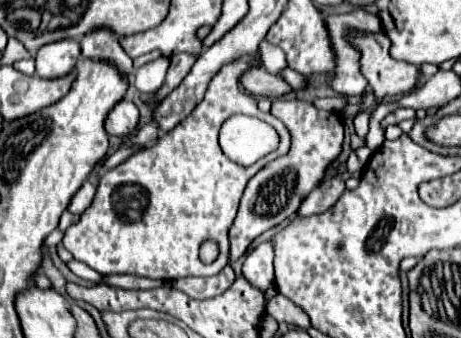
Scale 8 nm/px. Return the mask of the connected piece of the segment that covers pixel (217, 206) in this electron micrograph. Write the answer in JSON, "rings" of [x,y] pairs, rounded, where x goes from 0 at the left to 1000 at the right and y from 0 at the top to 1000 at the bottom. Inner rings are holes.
{"rings":[[[525,169],[521,180],[508,180],[503,192],[490,192],[486,204],[477,204],[477,216],[456,240],[451,275],[443,281],[438,305],[430,305],[425,322],[390,370],[356,393],[338,417],[338,429],[291,453],[282,470],[273,470],[269,482],[260,482],[256,494],[239,500],[230,518],[217,524],[213,565],[200,607],[178,630],[174,654],[148,672],[139,689],[134,725],[161,754],[165,772],[187,778],[191,790],[217,802],[221,814],[306,811],[312,820],[351,825],[351,831],[377,831],[390,820],[456,820],[456,814],[477,808],[477,796],[495,778],[495,743],[499,743],[495,678],[512,642],[512,618],[516,618],[516,595],[525,583],[529,547],[577,482],[620,459],[629,441],[629,393],[620,370],[594,340],[568,334],[555,299],[516,263],[516,228],[529,216],[542,180],[547,169]],[[512,334],[573,352],[607,393],[607,435],[542,494],[521,494],[508,476],[499,476],[473,429],[477,370]],[[443,707],[464,707],[477,725],[477,754],[469,778],[460,784],[438,778],[430,760],[430,731]]]}

